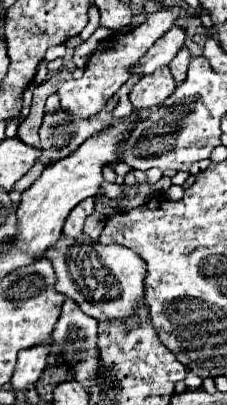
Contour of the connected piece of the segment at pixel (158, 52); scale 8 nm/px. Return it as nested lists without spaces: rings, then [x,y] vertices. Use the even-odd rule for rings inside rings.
[[[181,28],[171,30],[159,42],[155,42],[151,50],[147,50],[147,54],[139,60],[139,64],[131,72],[145,76],[155,72],[159,66],[167,66],[175,58],[175,54],[183,48],[183,40],[185,40],[185,32]]]

